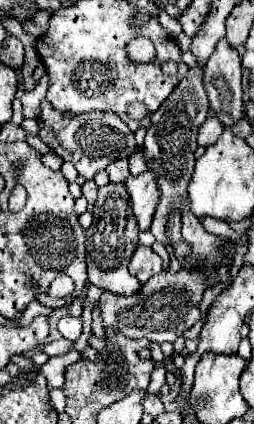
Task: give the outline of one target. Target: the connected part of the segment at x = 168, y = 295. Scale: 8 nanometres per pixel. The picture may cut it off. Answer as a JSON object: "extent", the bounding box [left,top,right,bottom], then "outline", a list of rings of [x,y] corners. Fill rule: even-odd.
{"extent":[98,266,228,344],"outline":[[[222,266],[218,274],[204,274],[202,270],[180,270],[176,274],[160,272],[152,276],[146,284],[142,284],[142,292],[130,298],[122,298],[118,294],[102,292],[98,300],[102,328],[114,328],[126,338],[146,338],[150,342],[162,344],[162,342],[174,342],[184,330],[192,328],[200,320],[198,304],[202,300],[202,294],[208,286],[216,282],[224,282],[228,278],[228,268]]]}

